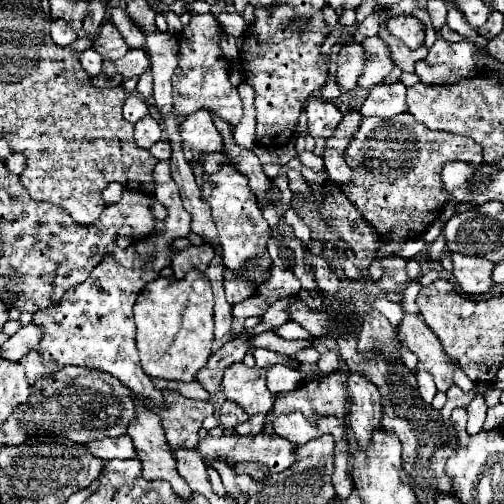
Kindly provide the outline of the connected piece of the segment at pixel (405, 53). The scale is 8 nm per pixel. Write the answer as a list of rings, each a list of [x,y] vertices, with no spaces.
[[[381,26],[381,30],[379,30],[379,38],[383,38],[383,40],[387,42],[387,46],[391,48],[391,58],[395,60],[395,64],[397,64],[403,72],[411,72],[411,74],[413,74],[417,60],[419,60],[419,58],[425,58],[425,54],[427,54],[427,48],[425,48],[425,46],[421,46],[421,48],[417,48],[417,50],[409,50],[407,46],[403,46],[401,40],[395,40],[393,36],[387,36],[385,26]]]

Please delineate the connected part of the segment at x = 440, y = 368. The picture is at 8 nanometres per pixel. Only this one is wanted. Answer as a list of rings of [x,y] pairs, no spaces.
[[[403,312],[403,320],[397,328],[399,342],[417,354],[419,364],[417,368],[427,370],[433,374],[435,386],[441,392],[447,392],[453,384],[453,372],[457,372],[461,366],[457,360],[453,360],[439,340],[439,336],[423,322],[419,314]]]

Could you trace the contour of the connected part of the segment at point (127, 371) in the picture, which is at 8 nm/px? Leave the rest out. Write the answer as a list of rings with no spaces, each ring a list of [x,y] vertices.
[[[159,162],[155,166],[153,180],[155,180],[155,196],[167,208],[165,230],[153,232],[151,236],[145,238],[137,238],[129,248],[119,248],[117,244],[109,244],[107,256],[101,260],[99,266],[95,266],[95,270],[83,284],[71,288],[71,292],[67,292],[67,296],[63,296],[63,300],[59,300],[55,308],[47,308],[43,312],[33,314],[33,324],[41,326],[43,336],[41,342],[21,360],[29,386],[33,386],[43,376],[49,376],[73,364],[109,372],[111,376],[127,384],[127,388],[131,388],[135,394],[147,396],[155,404],[163,404],[161,390],[153,386],[151,378],[143,372],[139,364],[135,348],[133,304],[139,292],[145,288],[145,284],[159,278],[159,272],[171,264],[171,258],[177,252],[173,248],[173,242],[179,236],[183,238],[189,236],[191,216],[181,204],[179,186],[171,178],[169,162]]]

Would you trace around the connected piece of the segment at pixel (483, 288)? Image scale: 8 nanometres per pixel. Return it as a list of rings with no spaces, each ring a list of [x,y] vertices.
[[[457,252],[451,254],[451,262],[453,262],[455,280],[459,282],[465,294],[481,296],[493,288],[493,280],[491,280],[495,268],[493,262],[483,260],[481,256],[463,256]]]

